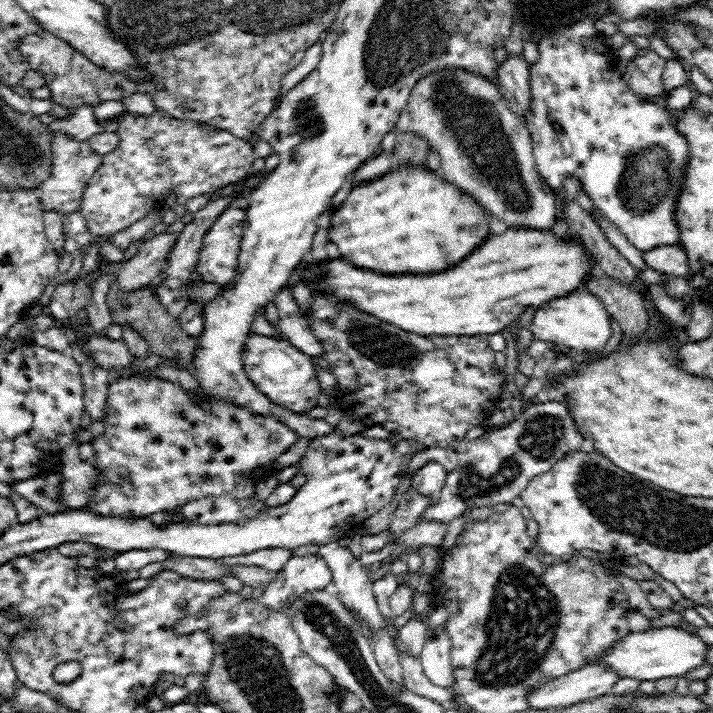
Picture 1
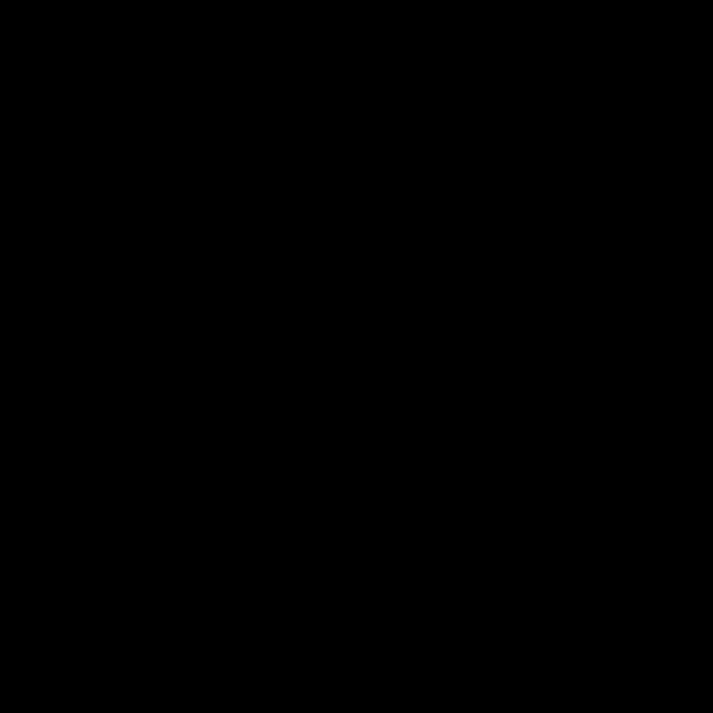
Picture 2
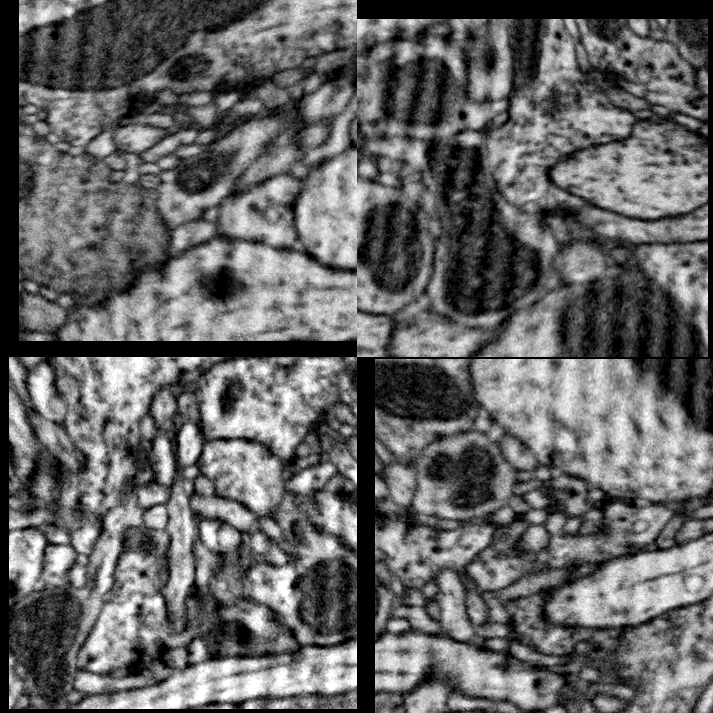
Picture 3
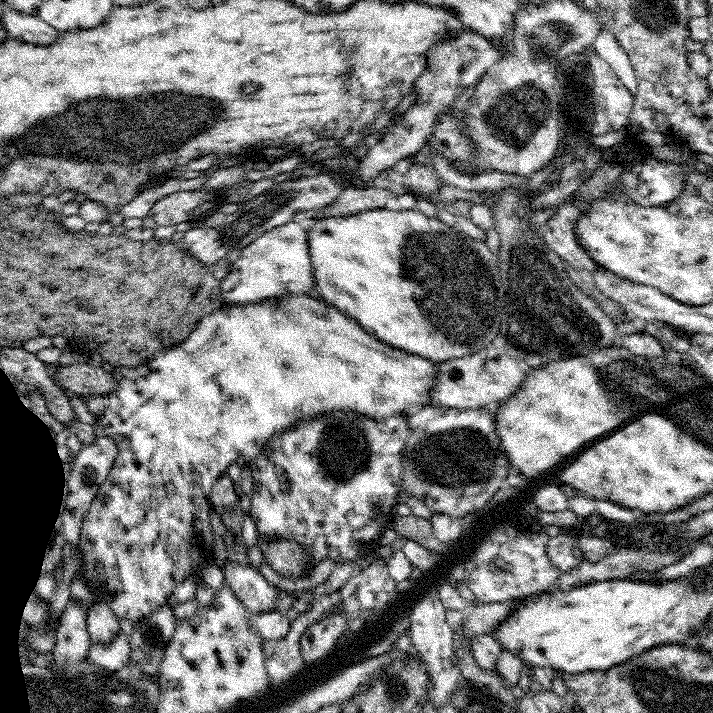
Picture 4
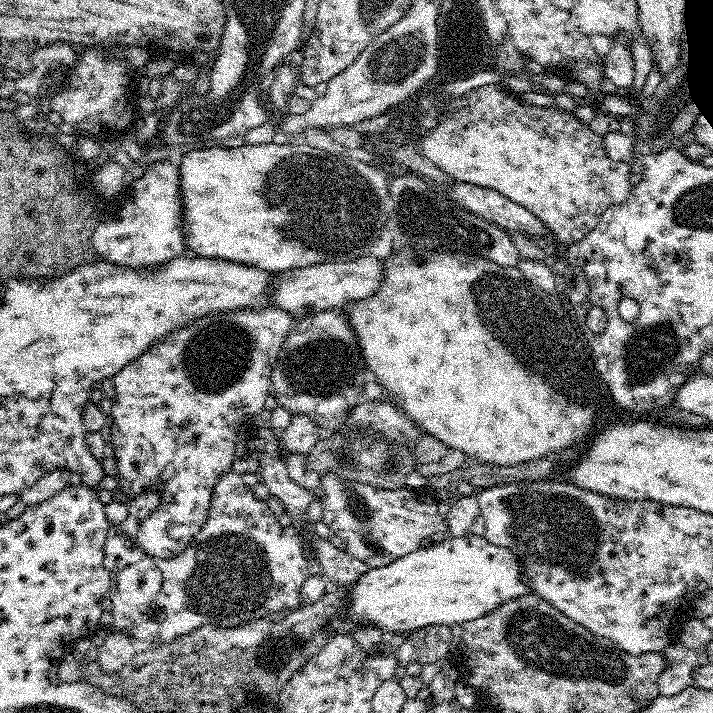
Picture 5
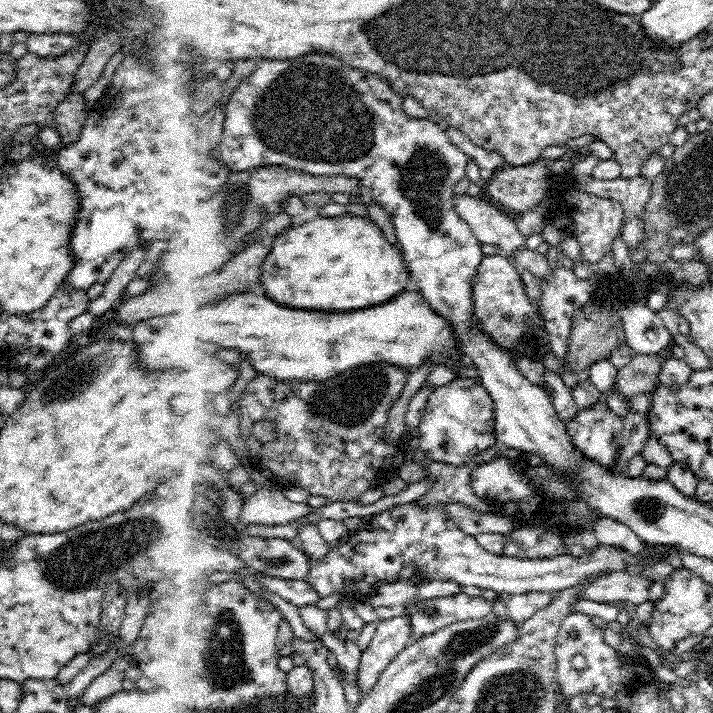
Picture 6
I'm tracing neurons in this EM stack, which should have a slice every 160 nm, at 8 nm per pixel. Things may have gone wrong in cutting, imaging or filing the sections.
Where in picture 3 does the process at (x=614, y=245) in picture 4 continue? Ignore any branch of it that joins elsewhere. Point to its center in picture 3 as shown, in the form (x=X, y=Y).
(x=667, y=169)

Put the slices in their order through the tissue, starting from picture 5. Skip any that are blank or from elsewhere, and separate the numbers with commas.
5, 4, 3, 6, 1

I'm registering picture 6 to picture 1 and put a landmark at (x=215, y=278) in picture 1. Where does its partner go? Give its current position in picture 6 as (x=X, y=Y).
(x=501, y=327)

